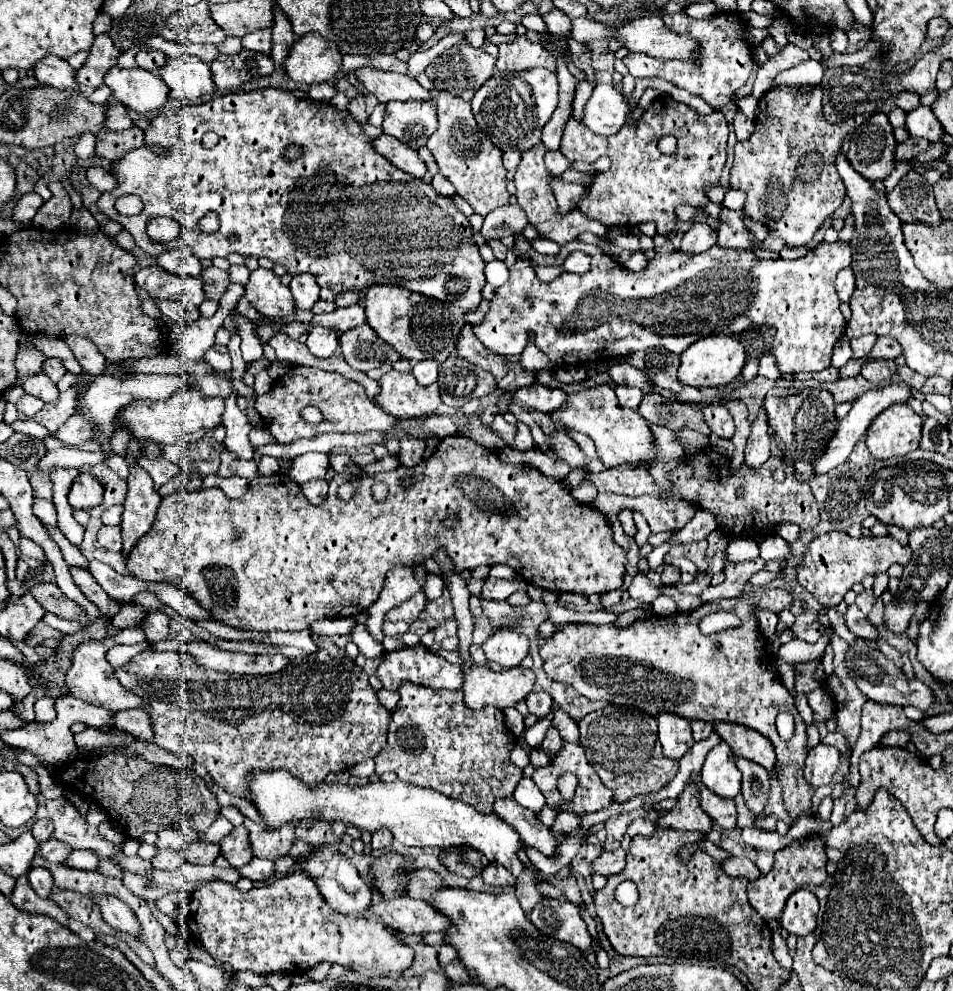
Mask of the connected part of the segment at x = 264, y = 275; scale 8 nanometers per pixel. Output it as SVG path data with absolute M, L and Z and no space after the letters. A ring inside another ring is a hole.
M257 268L251 272L245 292L247 300L259 310L261 316L285 320L295 312L295 302L289 294L289 288L283 286L279 276L275 276L271 270Z

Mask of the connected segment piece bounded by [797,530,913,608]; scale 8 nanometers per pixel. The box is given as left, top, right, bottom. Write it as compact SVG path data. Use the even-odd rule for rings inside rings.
M827 532L821 536L815 536L807 550L803 552L803 560L799 562L797 570L797 580L799 584L811 592L825 608L835 608L847 590L851 590L853 584L861 582L863 576L867 574L879 574L887 572L891 564L901 564L907 566L911 560L911 548L899 544L891 536L883 538L873 538L873 536L863 536L863 538L851 538L845 532Z

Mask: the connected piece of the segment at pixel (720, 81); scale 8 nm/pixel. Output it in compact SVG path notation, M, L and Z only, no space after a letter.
M677 12L677 14L663 14L663 22L665 26L669 26L669 30L677 30L681 34L693 34L693 38L701 42L701 62L669 62L669 60L657 60L645 54L631 52L629 56L623 58L625 66L629 68L629 74L633 78L657 76L657 78L669 80L675 86L701 96L713 108L723 108L729 100L735 98L737 90L747 82L749 74L753 72L751 48L739 38L743 20L731 14L719 14L719 16L695 20L695 18L689 18L685 12Z

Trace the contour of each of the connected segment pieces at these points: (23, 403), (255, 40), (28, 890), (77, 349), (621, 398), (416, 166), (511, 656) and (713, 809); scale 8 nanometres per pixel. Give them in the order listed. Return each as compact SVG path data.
M23 394L21 400L17 402L17 410L23 412L27 418L31 418L37 410L41 410L41 406L43 406L43 402L39 398L33 398L33 396L27 396L27 394Z
M257 30L253 34L247 34L241 40L245 50L253 50L253 52L261 52L261 54L269 54L271 52L271 38L269 38L269 30Z
M17 878L15 890L13 890L13 894L11 894L11 902L13 902L13 906L17 906L19 910L25 910L25 912L31 912L31 914L45 914L45 916L55 918L59 924L69 926L69 916L67 916L53 900L39 898L39 896L33 892L33 888L29 886L27 878Z
M69 336L69 338L65 338L65 342L69 344L69 348L75 354L77 362L83 366L83 372L87 372L85 374L87 380L95 380L105 370L107 360L89 338Z
M617 386L615 394L617 394L619 406L631 408L631 410L637 410L637 402L641 402L641 398L645 396L639 388L629 388L629 386Z
M385 134L381 138L375 138L373 142L375 142L375 150L381 152L399 170L403 170L415 178L423 178L427 174L427 164L419 158L417 150L405 146L403 142L397 142L397 138L389 138Z
M499 630L483 644L483 652L489 662L515 668L529 654L529 638L515 630Z
M699 782L699 792L701 792L701 808L713 818L713 822L717 822L725 830L737 828L737 808L733 800L717 798L701 782Z

